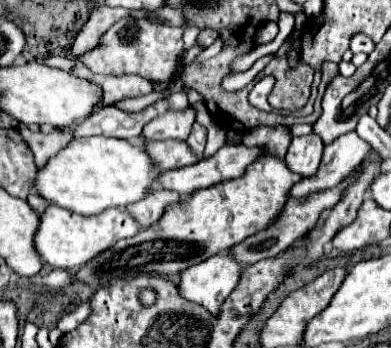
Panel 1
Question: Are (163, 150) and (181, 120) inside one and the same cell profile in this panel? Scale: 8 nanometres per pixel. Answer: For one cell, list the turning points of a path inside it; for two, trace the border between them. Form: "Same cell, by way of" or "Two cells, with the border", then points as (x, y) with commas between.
Two cells, with the border (144, 141), (158, 142), (165, 141), (168, 139), (177, 139), (182, 141), (187, 140)

